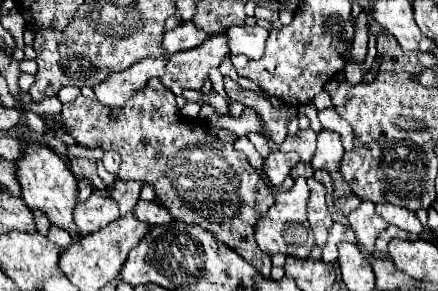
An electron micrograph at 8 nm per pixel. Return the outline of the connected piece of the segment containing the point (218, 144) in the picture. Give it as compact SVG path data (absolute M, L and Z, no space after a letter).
M151 77L145 87L147 89L139 89L139 93L135 95L135 105L127 101L125 107L117 109L109 109L95 99L85 99L83 95L79 95L73 103L63 105L61 111L67 133L73 135L79 145L89 145L89 149L115 149L121 155L119 179L149 183L155 191L155 201L165 205L173 219L201 225L205 231L211 231L217 241L231 245L231 249L255 269L271 269L271 257L263 253L255 243L255 223L261 215L267 213L269 205L273 205L273 195L269 193L259 173L247 163L247 157L241 151L235 151L231 141L213 137L211 127L207 127L205 121L185 121L185 117L179 115L175 95L165 89L165 85L157 77Z

